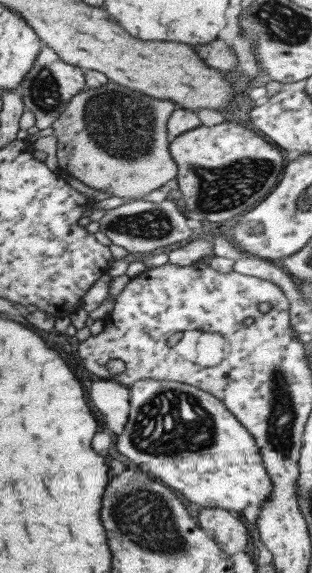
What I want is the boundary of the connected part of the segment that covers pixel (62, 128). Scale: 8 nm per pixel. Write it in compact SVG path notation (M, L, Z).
M112 81L96 88L86 87L86 90L74 93L66 103L64 111L50 123L50 134L56 138L55 156L61 172L66 177L72 176L80 180L90 188L107 192L110 197L138 200L151 190L160 188L177 173L177 166L170 156L166 138L166 120L172 110L172 102L152 100L140 92L132 92Z

